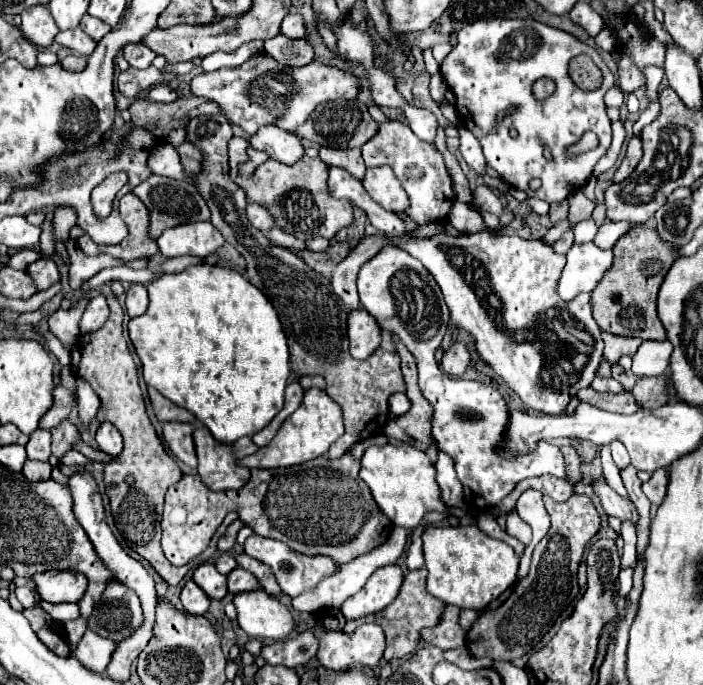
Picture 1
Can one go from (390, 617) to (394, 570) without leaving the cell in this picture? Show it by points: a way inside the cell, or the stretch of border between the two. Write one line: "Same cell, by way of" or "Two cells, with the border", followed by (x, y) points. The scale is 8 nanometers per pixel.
Two cells, with the border (347, 621), (357, 620), (358, 618), (377, 614), (385, 610), (398, 596), (405, 576)

